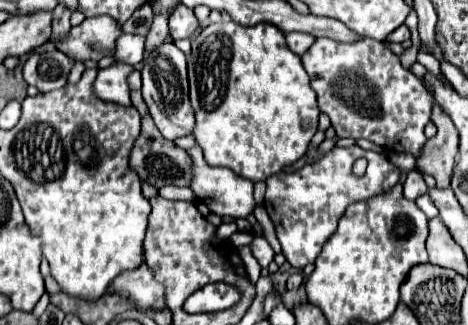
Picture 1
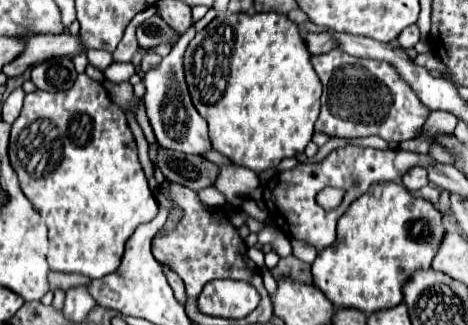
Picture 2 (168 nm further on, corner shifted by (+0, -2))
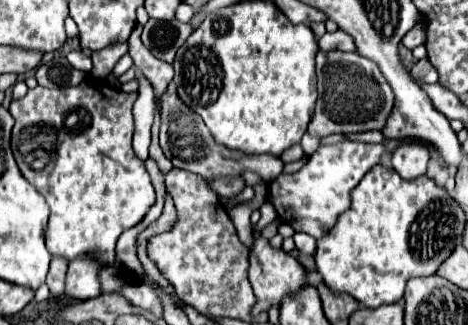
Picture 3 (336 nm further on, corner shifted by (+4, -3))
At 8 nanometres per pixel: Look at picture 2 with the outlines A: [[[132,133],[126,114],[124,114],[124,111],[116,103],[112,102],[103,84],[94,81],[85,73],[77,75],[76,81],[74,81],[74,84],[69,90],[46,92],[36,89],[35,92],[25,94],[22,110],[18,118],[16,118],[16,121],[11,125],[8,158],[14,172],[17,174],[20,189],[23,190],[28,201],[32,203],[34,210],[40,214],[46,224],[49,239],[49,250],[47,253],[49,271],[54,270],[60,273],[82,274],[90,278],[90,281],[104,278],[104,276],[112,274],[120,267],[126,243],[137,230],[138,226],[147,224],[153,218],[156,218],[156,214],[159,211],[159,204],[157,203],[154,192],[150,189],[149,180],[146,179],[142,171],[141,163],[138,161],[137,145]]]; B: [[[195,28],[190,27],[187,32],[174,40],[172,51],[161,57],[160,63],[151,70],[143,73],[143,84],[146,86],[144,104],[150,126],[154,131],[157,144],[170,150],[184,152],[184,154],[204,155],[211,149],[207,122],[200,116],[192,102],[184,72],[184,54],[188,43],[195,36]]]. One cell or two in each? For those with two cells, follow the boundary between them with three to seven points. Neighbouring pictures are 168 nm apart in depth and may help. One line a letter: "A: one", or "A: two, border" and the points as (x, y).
A: one
B: one

